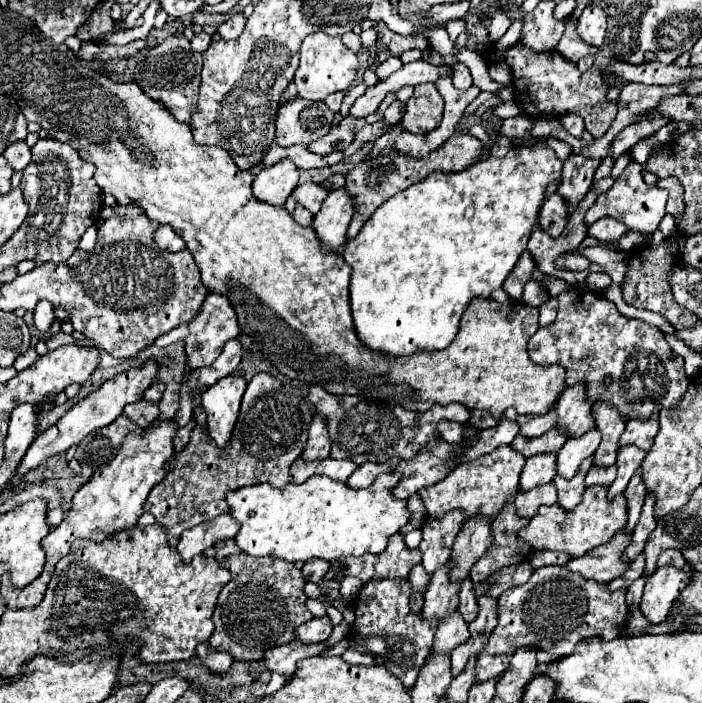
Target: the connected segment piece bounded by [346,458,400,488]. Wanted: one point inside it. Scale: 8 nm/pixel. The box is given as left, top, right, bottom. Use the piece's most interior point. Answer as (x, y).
(366, 474)

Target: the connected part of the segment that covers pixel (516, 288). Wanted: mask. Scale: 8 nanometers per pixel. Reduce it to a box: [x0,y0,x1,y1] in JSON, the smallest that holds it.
[504,250,536,300]

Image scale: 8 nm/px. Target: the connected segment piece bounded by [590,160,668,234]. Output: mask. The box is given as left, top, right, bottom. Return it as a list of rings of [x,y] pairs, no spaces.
[[[632,160],[626,166],[626,170],[622,172],[622,176],[616,178],[614,186],[608,192],[598,196],[598,200],[594,202],[590,212],[616,218],[616,220],[624,222],[630,230],[652,234],[658,228],[660,220],[666,216],[666,200],[668,200],[668,192],[660,190],[658,186],[648,186],[642,178],[642,166]]]

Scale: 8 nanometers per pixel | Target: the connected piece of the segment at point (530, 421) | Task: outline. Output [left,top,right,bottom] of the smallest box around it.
[504,408,556,436]

